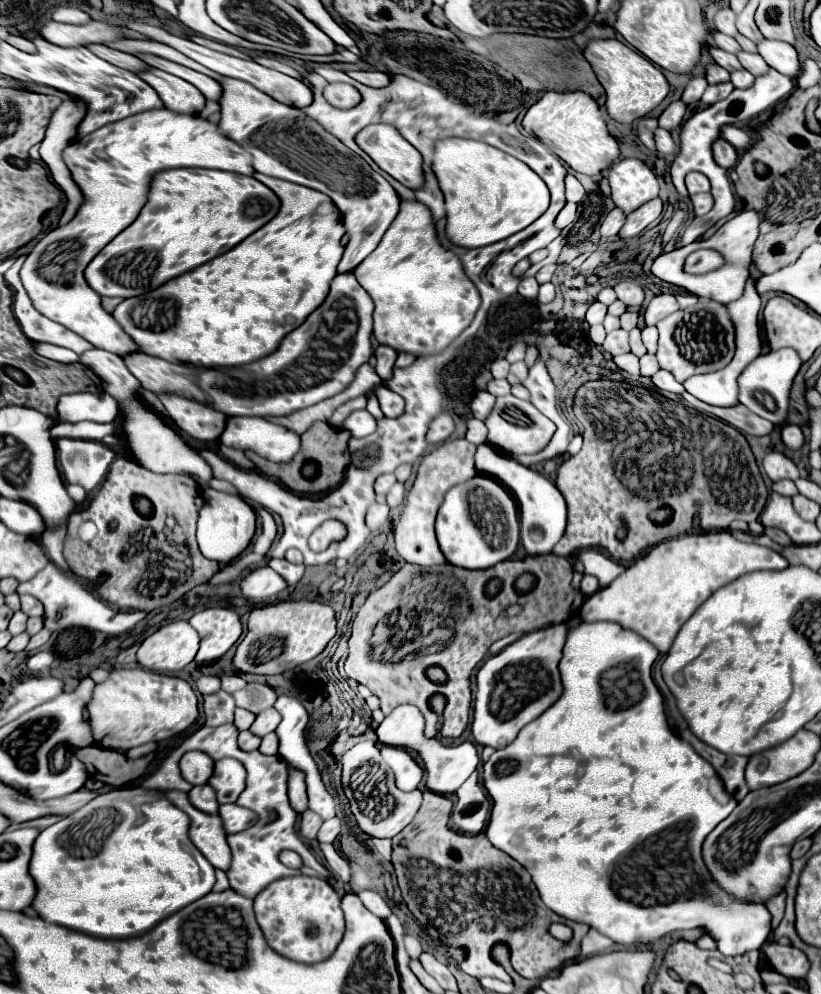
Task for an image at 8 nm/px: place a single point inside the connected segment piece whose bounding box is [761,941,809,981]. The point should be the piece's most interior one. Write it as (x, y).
(791, 963)

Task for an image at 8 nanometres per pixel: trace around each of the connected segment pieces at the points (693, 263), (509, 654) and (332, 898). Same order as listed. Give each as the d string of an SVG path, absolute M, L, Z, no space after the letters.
M701 249L701 251L695 251L687 257L687 263L685 263L685 271L697 271L697 263L723 263L723 257L715 251L709 251L709 249Z
M553 625L553 627L545 627L533 633L523 635L521 639L517 639L515 643L511 643L509 647L505 647L499 655L489 657L483 667L477 673L477 693L475 693L475 707L473 707L473 723L471 723L471 733L473 739L479 745L489 745L493 749L503 749L505 745L509 745L517 733L533 719L537 719L547 707L551 707L563 693L563 685L559 679L559 661L561 661L561 649L567 637L567 627L561 625Z
M297 875L273 881L255 897L255 917L269 947L299 963L325 961L333 955L345 933L341 897L319 877Z

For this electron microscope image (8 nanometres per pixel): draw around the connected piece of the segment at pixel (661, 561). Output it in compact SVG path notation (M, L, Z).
M729 531L687 533L657 543L645 557L639 557L631 567L627 567L611 585L587 597L579 615L583 621L619 623L621 627L645 637L661 655L665 655L681 625L719 587L751 571L787 567L789 563L781 553L755 543L737 541Z

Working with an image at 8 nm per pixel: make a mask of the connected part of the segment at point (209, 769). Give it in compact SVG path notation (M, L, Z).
M189 751L179 761L181 777L191 785L203 785L213 775L213 761L201 751Z

